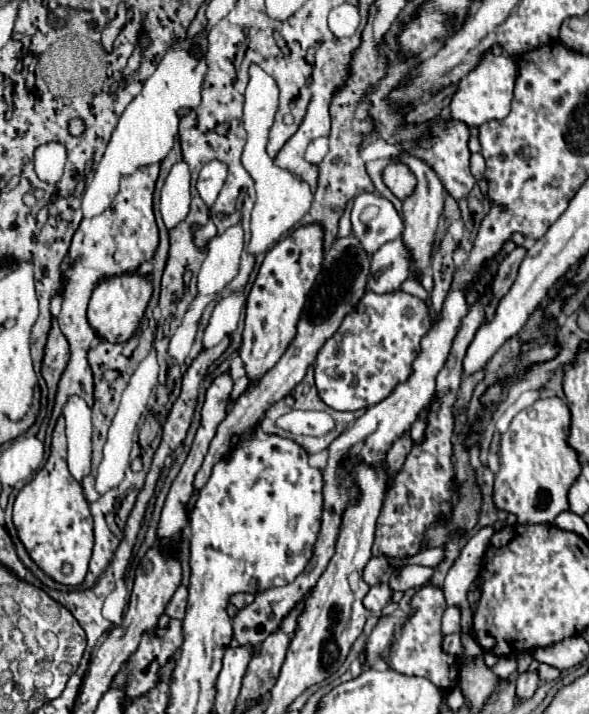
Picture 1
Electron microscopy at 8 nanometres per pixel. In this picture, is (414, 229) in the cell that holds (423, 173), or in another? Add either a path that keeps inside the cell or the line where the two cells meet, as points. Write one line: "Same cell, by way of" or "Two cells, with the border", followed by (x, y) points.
Same cell, by way of (423, 201)

